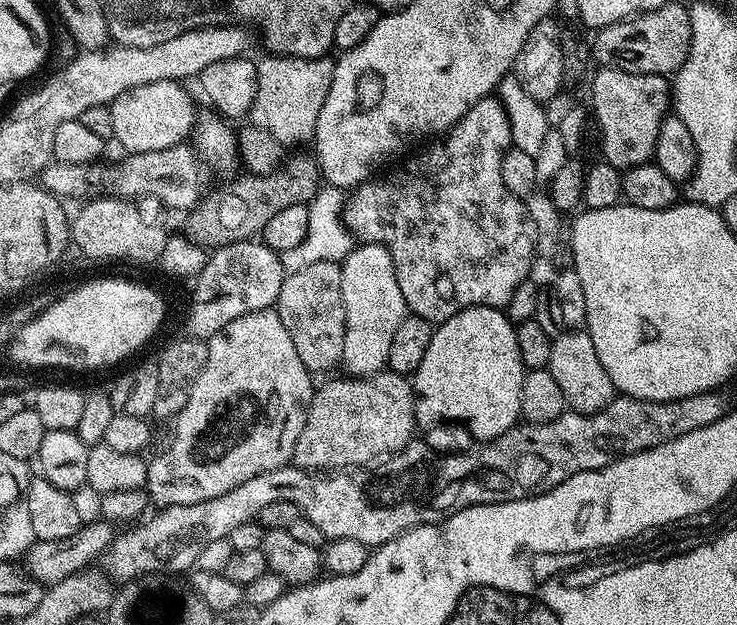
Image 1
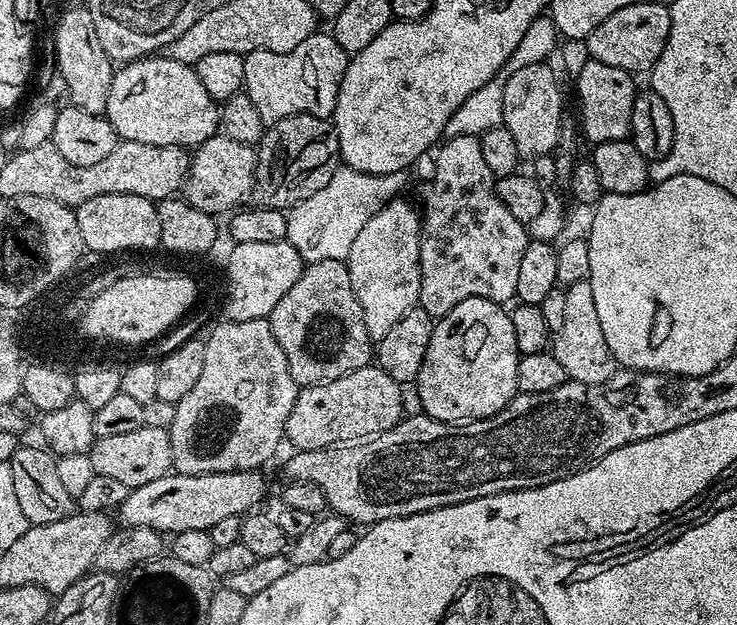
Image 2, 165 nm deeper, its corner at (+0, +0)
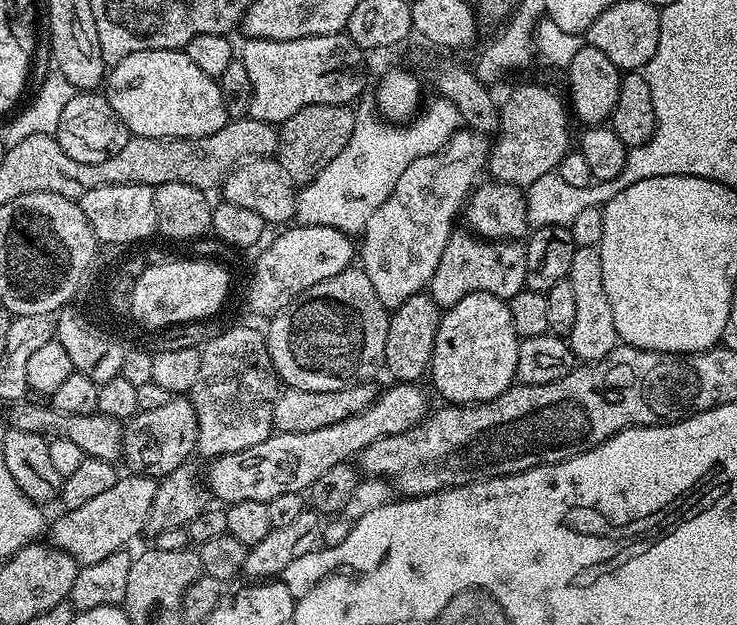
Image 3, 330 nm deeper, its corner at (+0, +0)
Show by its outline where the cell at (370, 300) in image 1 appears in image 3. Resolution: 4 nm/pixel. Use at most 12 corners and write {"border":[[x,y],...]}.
{"border":[[461,127],[370,214],[358,264],[385,308],[431,285],[487,165]]}

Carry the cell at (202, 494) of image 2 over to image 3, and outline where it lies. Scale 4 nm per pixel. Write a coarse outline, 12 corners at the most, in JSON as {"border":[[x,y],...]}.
{"border":[[416,382],[309,432],[215,457],[225,505],[311,489],[330,466],[429,415]]}

